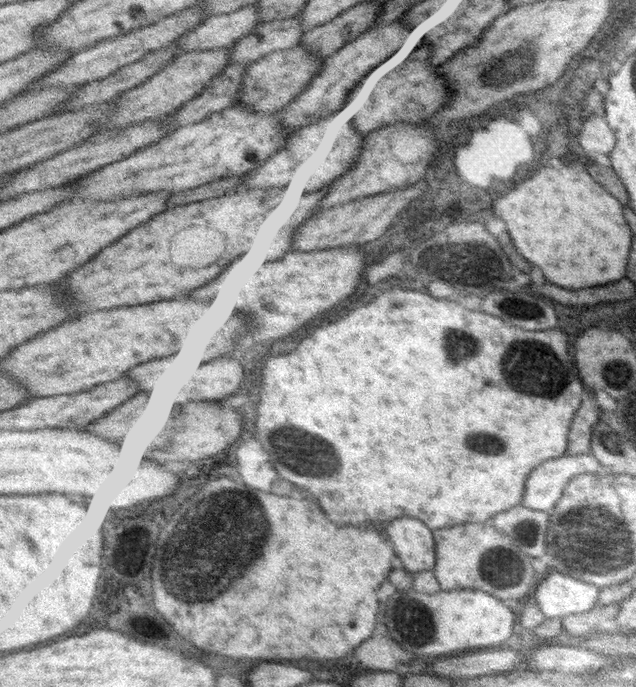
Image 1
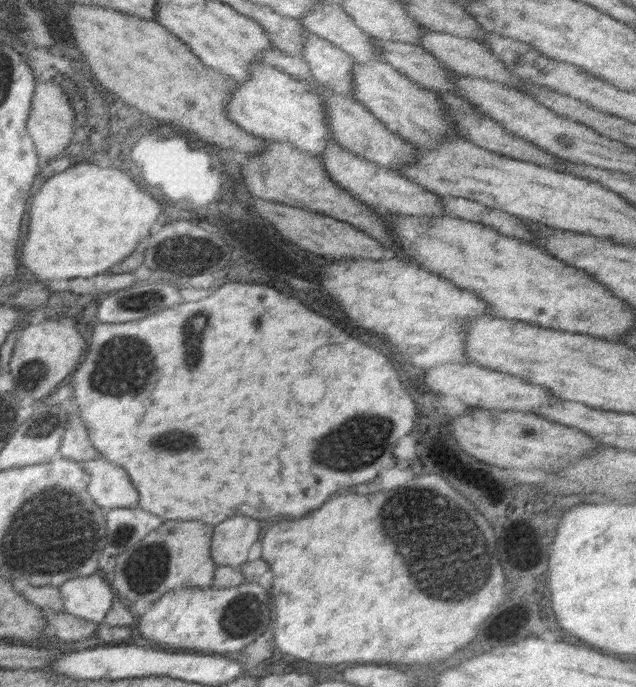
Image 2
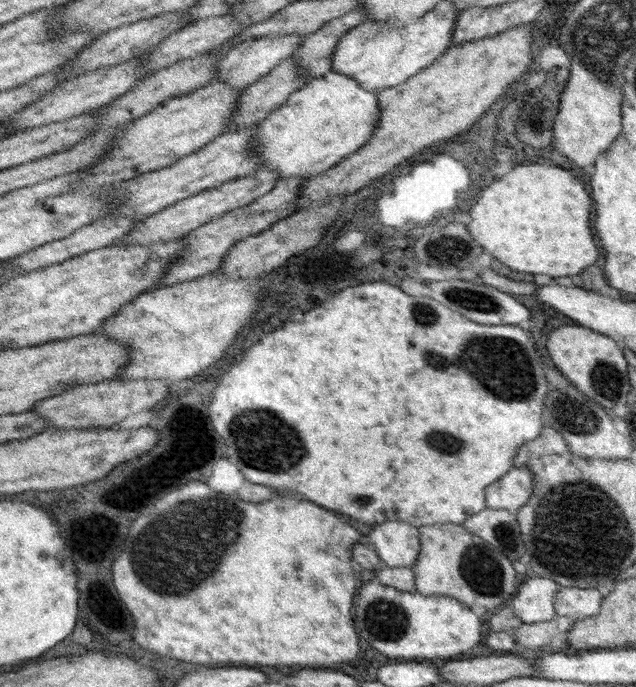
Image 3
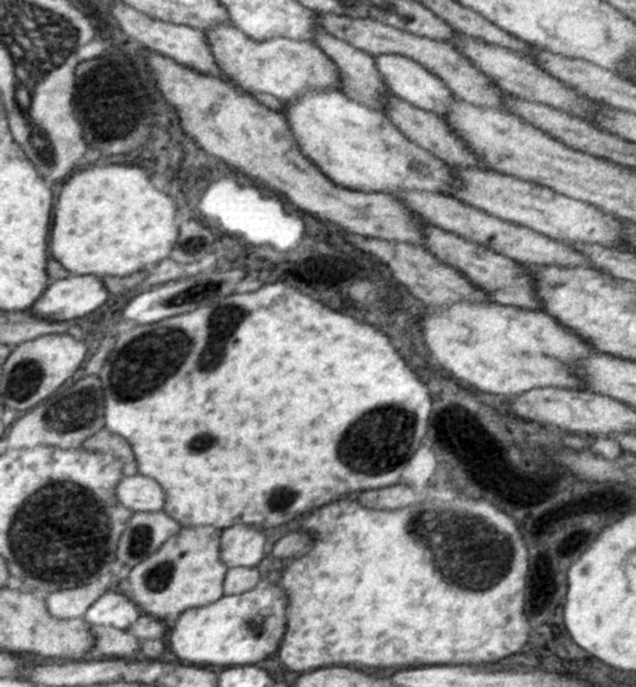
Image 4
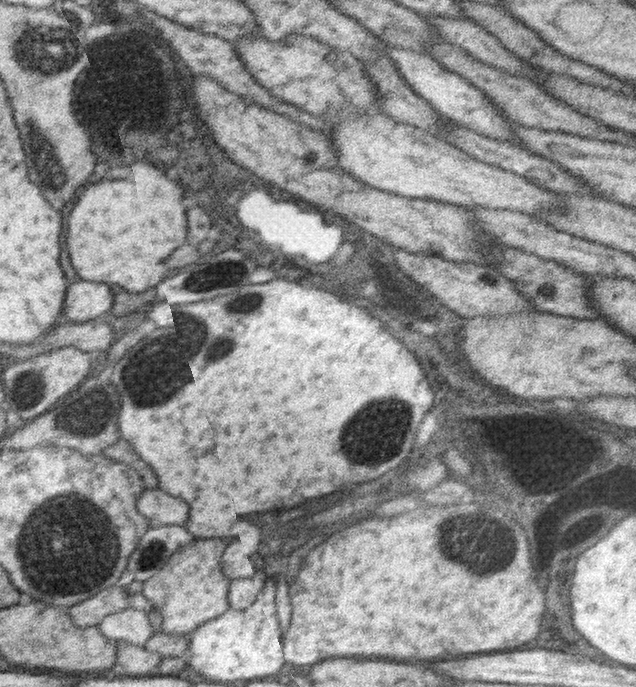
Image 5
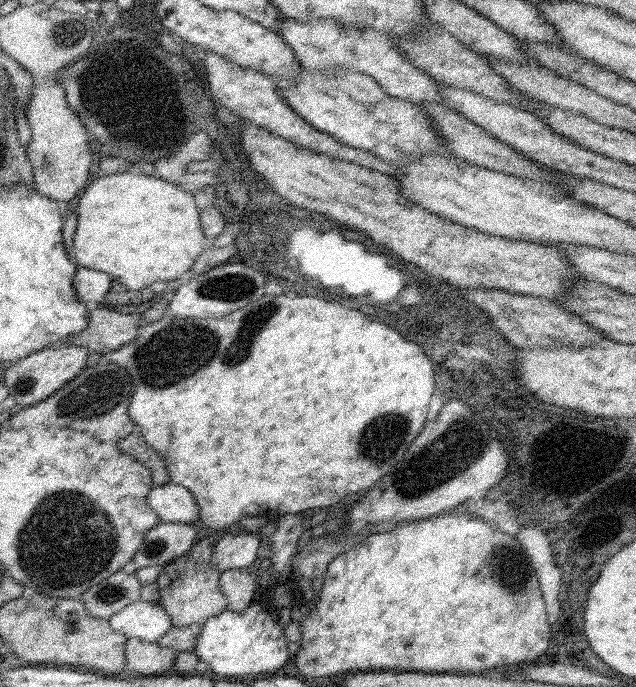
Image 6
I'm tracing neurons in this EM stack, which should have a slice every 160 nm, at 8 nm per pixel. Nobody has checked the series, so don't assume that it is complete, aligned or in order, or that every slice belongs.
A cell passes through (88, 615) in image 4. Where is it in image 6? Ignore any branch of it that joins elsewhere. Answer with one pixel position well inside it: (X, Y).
(145, 621)

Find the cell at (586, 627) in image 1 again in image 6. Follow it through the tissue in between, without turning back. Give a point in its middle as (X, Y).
(143, 658)

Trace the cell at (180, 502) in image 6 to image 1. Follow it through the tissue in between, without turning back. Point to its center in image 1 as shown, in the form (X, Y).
(544, 485)

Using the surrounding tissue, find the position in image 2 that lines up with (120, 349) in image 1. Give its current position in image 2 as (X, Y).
(507, 355)

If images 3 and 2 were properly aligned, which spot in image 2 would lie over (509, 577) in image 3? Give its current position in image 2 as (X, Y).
(126, 577)

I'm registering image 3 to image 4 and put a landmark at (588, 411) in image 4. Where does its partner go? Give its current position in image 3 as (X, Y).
(47, 411)

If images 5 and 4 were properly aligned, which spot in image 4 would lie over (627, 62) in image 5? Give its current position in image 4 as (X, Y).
(631, 71)

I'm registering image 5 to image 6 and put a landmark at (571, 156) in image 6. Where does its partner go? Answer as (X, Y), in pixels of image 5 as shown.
(567, 147)

